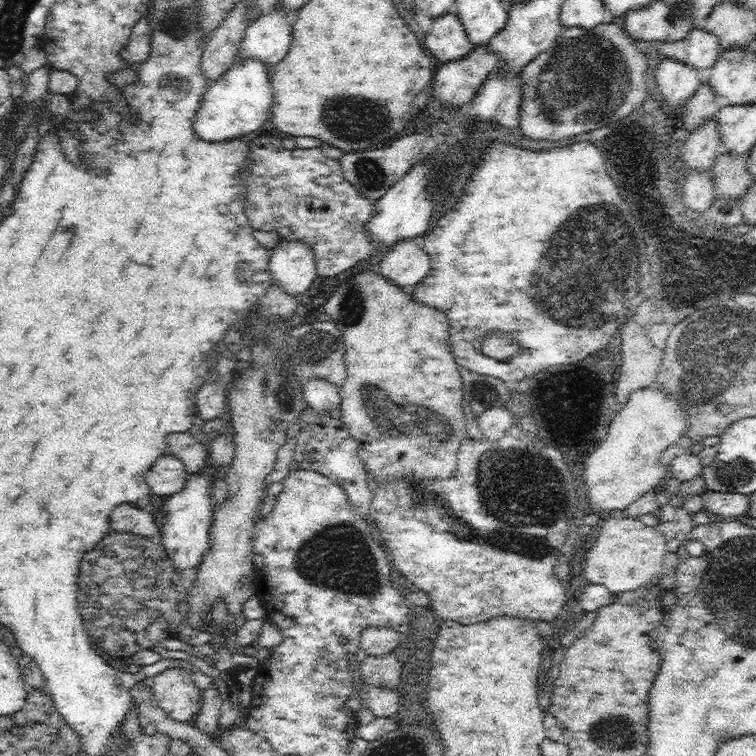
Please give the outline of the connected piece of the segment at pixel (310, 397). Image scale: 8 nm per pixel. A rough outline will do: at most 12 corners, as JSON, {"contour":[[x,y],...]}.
{"contour":[[301,380],[305,403],[316,412],[341,405],[338,387]]}

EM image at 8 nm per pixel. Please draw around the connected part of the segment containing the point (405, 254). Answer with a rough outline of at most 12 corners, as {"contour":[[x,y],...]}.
{"contour":[[416,240],[392,244],[377,271],[411,291],[430,272]]}

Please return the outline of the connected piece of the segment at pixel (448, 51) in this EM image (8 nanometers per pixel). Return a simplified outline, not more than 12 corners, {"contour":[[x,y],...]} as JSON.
{"contour":[[453,11],[434,18],[422,43],[440,63],[474,48]]}

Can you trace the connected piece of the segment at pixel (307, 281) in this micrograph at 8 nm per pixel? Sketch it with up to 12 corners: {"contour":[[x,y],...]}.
{"contour":[[282,241],[268,270],[292,296],[308,292],[317,275],[313,250]]}

